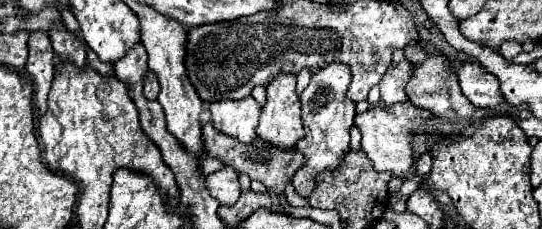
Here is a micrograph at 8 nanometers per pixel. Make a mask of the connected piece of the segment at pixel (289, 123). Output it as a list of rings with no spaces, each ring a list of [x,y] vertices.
[[[281,74],[267,86],[267,104],[261,110],[257,136],[277,146],[279,150],[293,150],[295,144],[301,138],[305,138],[305,130],[301,122],[301,104],[299,104],[299,96],[295,94],[295,76]]]

